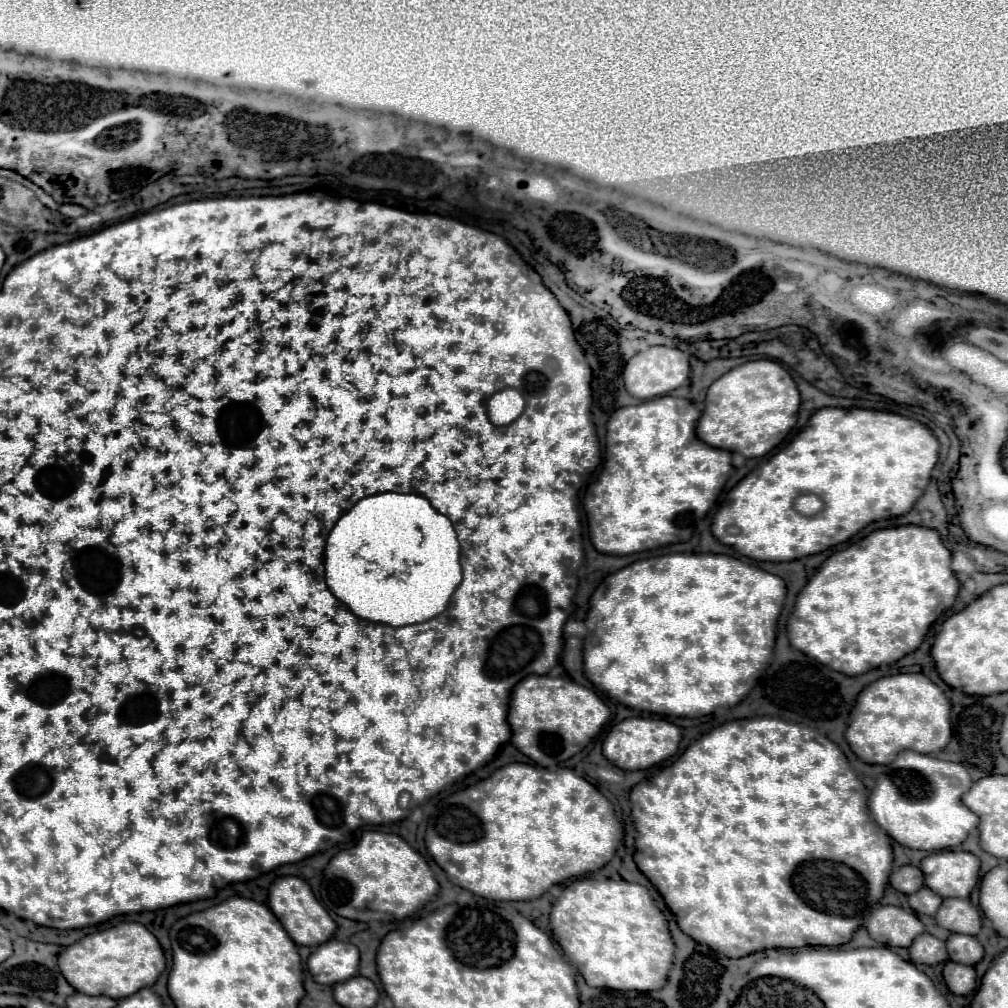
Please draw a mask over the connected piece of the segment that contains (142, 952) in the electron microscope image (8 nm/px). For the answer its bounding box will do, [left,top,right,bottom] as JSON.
[58,922,166,1000]

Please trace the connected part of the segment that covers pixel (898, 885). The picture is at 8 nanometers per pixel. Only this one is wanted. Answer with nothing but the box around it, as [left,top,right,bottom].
[890,866,924,894]

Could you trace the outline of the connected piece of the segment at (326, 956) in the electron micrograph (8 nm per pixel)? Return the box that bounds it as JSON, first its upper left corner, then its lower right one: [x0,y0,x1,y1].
[308,940,360,986]

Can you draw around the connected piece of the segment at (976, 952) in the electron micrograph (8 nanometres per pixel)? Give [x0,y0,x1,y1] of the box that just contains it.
[946,934,984,966]

